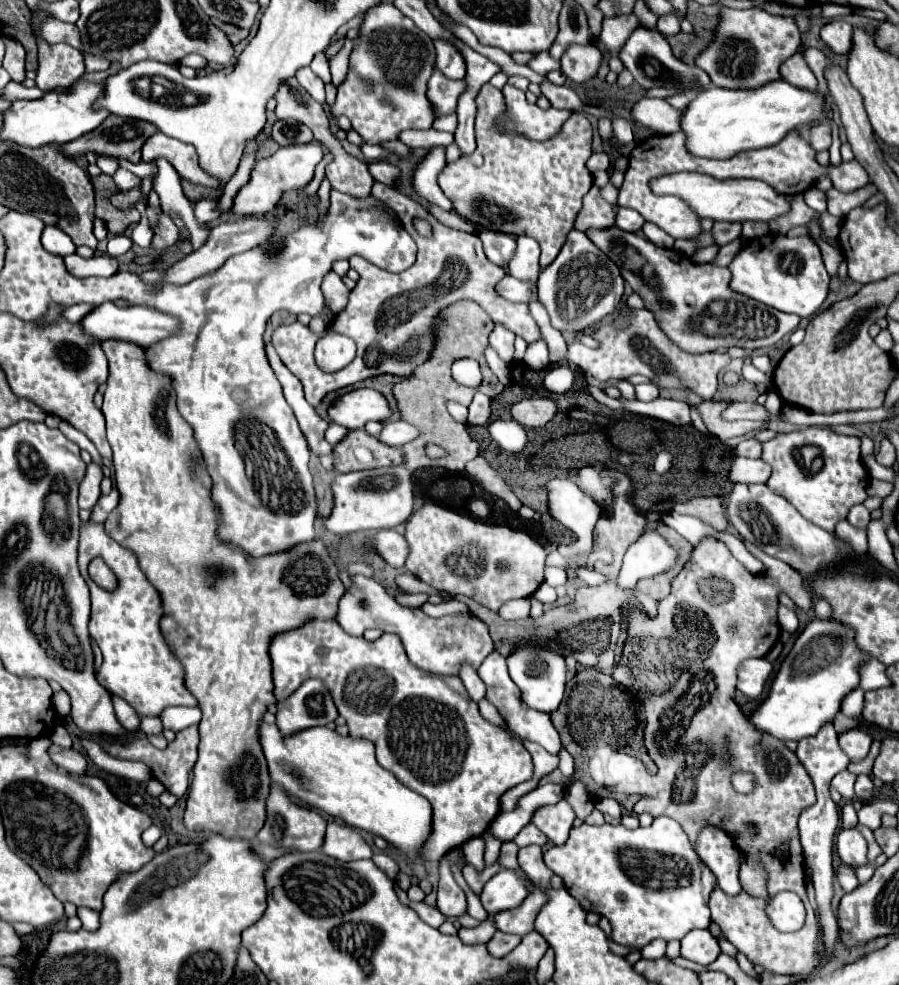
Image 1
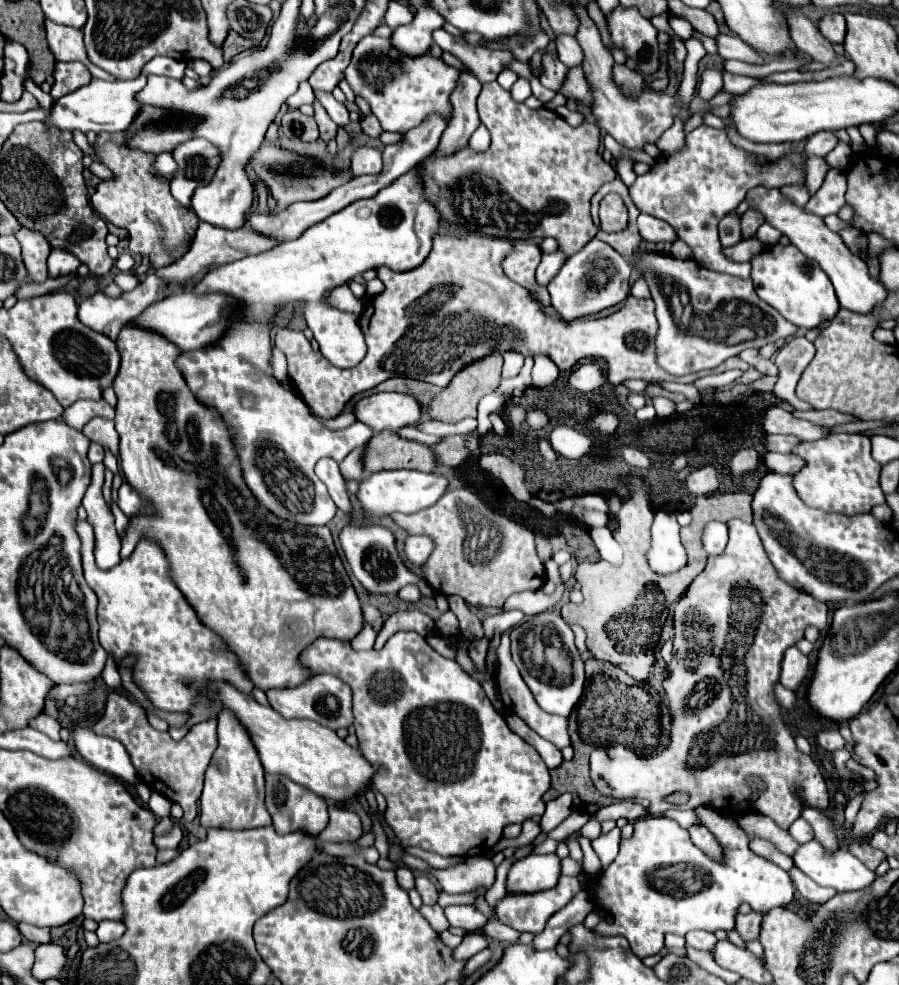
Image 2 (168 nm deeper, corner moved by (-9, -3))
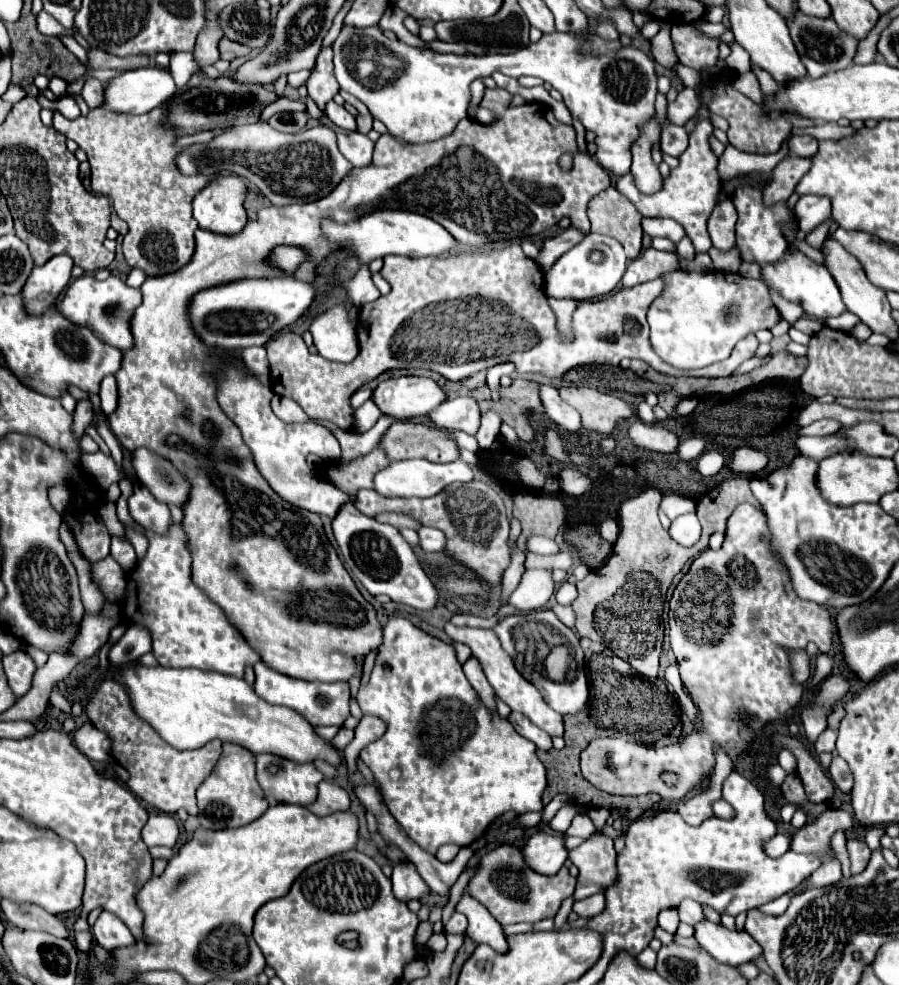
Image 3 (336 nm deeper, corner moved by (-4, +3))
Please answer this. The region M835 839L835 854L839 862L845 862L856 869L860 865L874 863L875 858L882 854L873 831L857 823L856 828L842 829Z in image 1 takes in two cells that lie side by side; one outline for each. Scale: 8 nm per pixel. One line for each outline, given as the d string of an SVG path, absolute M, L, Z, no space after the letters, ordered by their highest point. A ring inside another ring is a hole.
M857 823L856 829L860 832L862 836L865 837L867 841L868 851L867 851L867 860L868 863L874 863L875 858L882 854L882 848L877 844L875 837L873 835L873 831L864 826L863 824Z
M856 828L842 829L835 839L835 854L839 862L845 862L856 869L868 863L867 841Z

